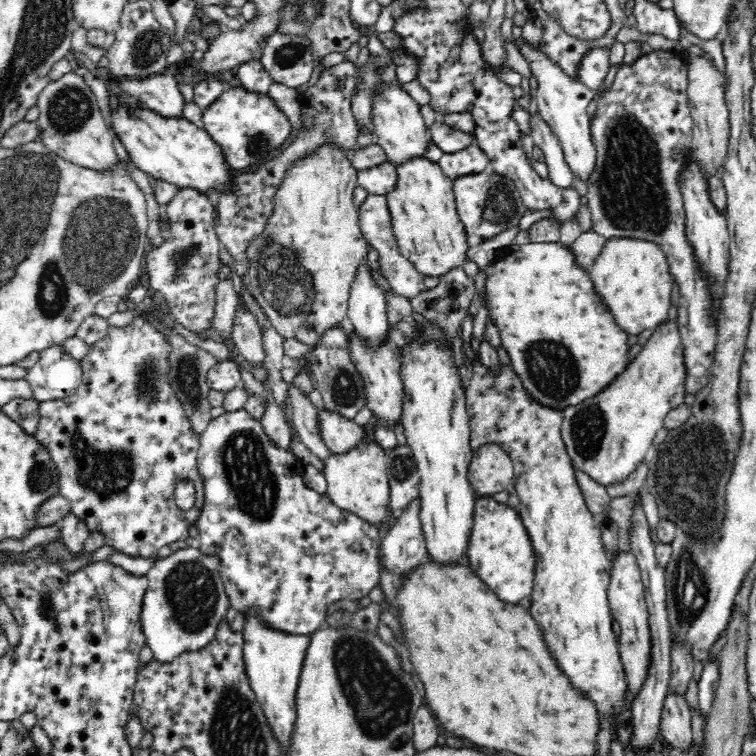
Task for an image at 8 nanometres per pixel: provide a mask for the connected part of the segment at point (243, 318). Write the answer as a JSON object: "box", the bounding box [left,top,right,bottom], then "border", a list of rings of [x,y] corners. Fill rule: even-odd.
{"box":[230,304,265,363],"border":[[[238,304],[234,310],[230,338],[234,342],[236,352],[240,352],[250,363],[263,362],[265,352],[260,327],[244,304]]]}

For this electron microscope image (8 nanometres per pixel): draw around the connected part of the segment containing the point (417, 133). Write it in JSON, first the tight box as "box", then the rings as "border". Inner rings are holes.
{"box":[374,83,430,167],"border":[[[401,83],[384,84],[382,94],[376,96],[374,102],[374,125],[376,125],[376,139],[374,142],[384,149],[387,161],[395,167],[402,166],[406,162],[422,158],[428,152],[430,140],[428,140],[429,127],[421,113],[421,106],[416,104],[401,89]]]}

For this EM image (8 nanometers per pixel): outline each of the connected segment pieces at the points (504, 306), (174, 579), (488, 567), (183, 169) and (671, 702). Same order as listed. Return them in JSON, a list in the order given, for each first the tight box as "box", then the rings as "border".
[{"box":[486,242,630,409],"border":[[[530,242],[506,246],[486,267],[486,292],[490,316],[496,320],[502,342],[510,352],[512,366],[524,387],[542,405],[565,409],[595,397],[606,389],[614,376],[623,374],[630,364],[630,334],[618,326],[614,314],[596,294],[590,274],[576,262],[573,251],[562,242]]]},{"box":[139,543,231,665],"border":[[[195,543],[157,559],[145,574],[147,589],[139,619],[146,644],[153,652],[153,660],[167,665],[184,653],[206,648],[215,640],[231,606],[219,568],[219,558],[205,555]]]},{"box":[468,496,536,602],"border":[[[491,496],[476,501],[475,524],[468,542],[468,560],[471,571],[506,602],[516,602],[531,595],[536,555],[530,535],[516,509],[499,503]]]},{"box":[109,95,234,194],"border":[[[117,95],[109,97],[112,130],[134,161],[136,167],[152,180],[160,179],[178,189],[192,189],[198,194],[232,194],[234,174],[220,144],[204,127],[185,118],[164,118],[148,108],[129,112],[117,104]]]},{"box":[660,691,692,752],"border":[[[668,691],[660,713],[660,733],[676,752],[687,752],[692,746],[691,720],[685,692]]]}]

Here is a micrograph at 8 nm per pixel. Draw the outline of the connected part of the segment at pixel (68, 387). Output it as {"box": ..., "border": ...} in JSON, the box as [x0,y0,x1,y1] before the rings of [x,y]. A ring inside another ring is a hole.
{"box":[25,344,83,402],"border":[[[61,344],[40,352],[40,360],[28,368],[25,379],[40,402],[62,400],[76,392],[83,380],[81,361],[66,355]]]}

